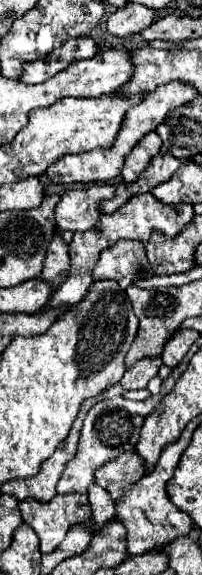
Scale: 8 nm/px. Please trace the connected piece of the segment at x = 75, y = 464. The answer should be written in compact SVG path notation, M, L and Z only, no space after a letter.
M122 396L116 398L108 398L98 402L94 408L90 408L90 412L84 418L84 426L80 432L80 442L78 442L78 452L74 456L72 462L68 462L68 468L64 470L56 490L58 494L70 494L70 492L78 492L78 494L88 494L88 488L94 484L94 472L104 464L110 462L112 458L118 458L120 454L134 450L136 442L138 442L138 434L142 428L144 418L158 406L160 402L156 400L156 396L150 396L144 402L132 402L126 400Z

